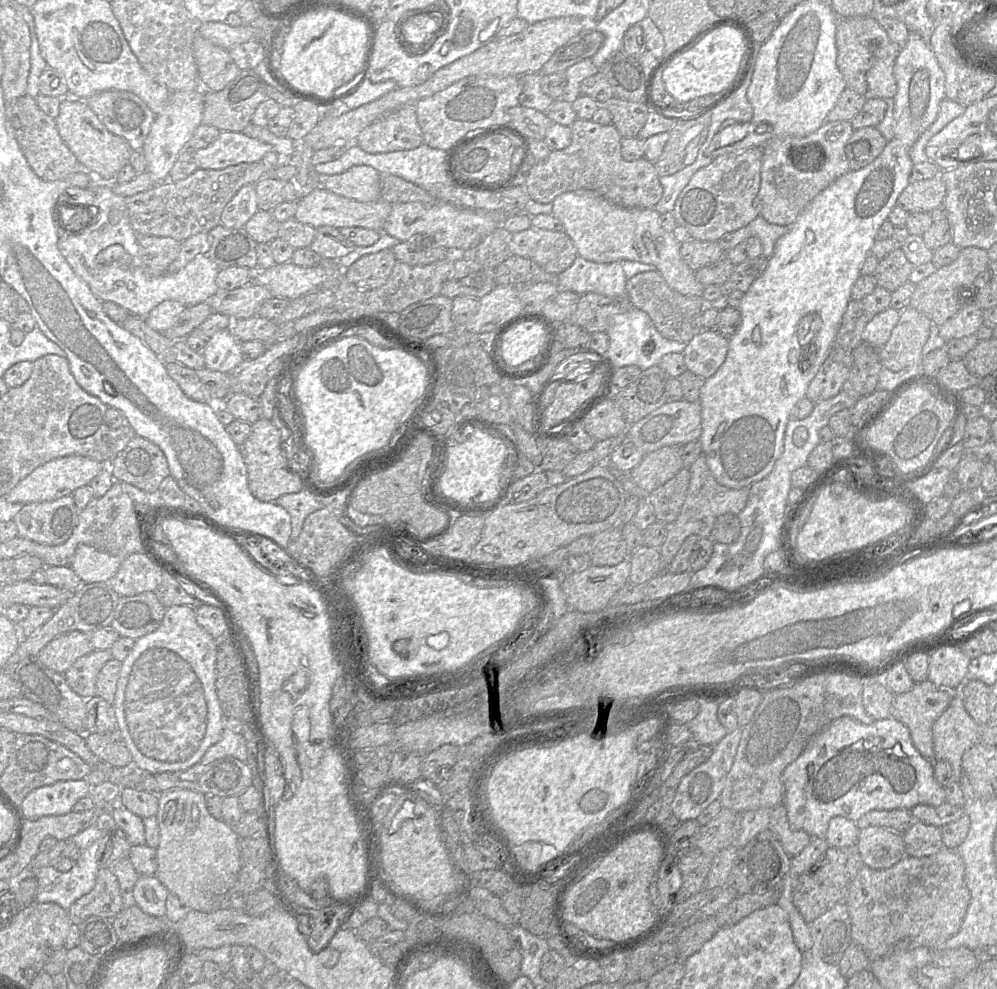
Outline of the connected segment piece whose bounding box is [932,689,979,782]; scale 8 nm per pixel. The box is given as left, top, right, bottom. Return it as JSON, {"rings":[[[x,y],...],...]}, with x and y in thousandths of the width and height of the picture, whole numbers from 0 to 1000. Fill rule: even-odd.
{"rings":[[[957,699],[952,714],[938,729],[935,736],[938,768],[951,769],[957,789],[965,783],[965,764],[976,752],[982,750],[982,733],[971,722],[962,699]]]}

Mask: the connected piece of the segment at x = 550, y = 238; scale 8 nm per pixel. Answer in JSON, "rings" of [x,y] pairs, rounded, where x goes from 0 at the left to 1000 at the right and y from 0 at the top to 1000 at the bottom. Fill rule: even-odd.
{"rings":[[[532,230],[514,236],[513,258],[531,261],[551,277],[562,277],[570,272],[580,259],[579,252],[567,235]]]}

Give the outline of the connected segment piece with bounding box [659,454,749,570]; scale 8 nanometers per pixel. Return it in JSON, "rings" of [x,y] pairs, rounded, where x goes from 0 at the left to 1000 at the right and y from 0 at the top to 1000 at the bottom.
{"rings":[[[703,459],[696,466],[696,468],[692,471],[691,475],[693,477],[693,484],[686,509],[683,513],[683,517],[680,523],[675,528],[667,530],[668,543],[664,552],[661,554],[664,568],[667,567],[667,576],[669,565],[675,563],[675,561],[676,562],[678,561],[684,549],[690,542],[699,541],[702,544],[712,544],[713,538],[716,534],[719,524],[726,520],[740,520],[747,513],[751,501],[751,493],[736,494],[725,491],[722,488],[720,488],[715,479],[713,478],[709,470],[707,461],[705,459]]]}

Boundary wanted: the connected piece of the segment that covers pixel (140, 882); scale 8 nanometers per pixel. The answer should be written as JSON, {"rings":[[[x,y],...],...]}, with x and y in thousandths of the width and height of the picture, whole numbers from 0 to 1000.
{"rings":[[[140,885],[133,899],[136,914],[147,924],[165,928],[168,898],[155,885]]]}

